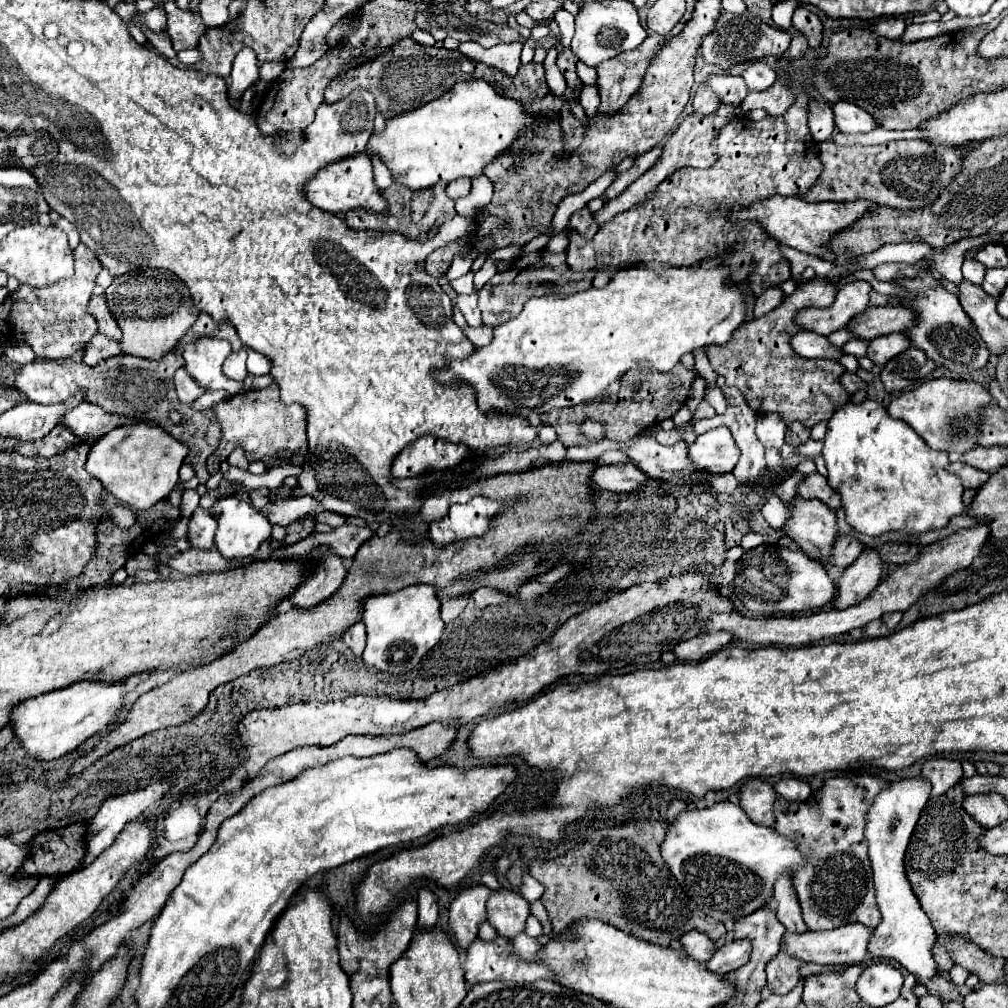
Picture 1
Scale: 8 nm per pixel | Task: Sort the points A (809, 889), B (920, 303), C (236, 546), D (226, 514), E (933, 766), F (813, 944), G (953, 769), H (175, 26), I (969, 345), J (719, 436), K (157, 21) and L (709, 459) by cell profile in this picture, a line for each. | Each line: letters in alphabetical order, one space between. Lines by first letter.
A
B I
C D
E G
F
H
J L
K

